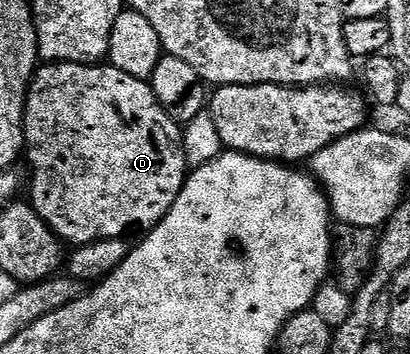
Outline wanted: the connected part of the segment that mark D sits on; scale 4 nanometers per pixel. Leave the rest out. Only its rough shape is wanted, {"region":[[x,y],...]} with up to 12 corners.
{"region":[[47,63],[29,202],[67,245],[169,213],[189,174],[150,82]]}

